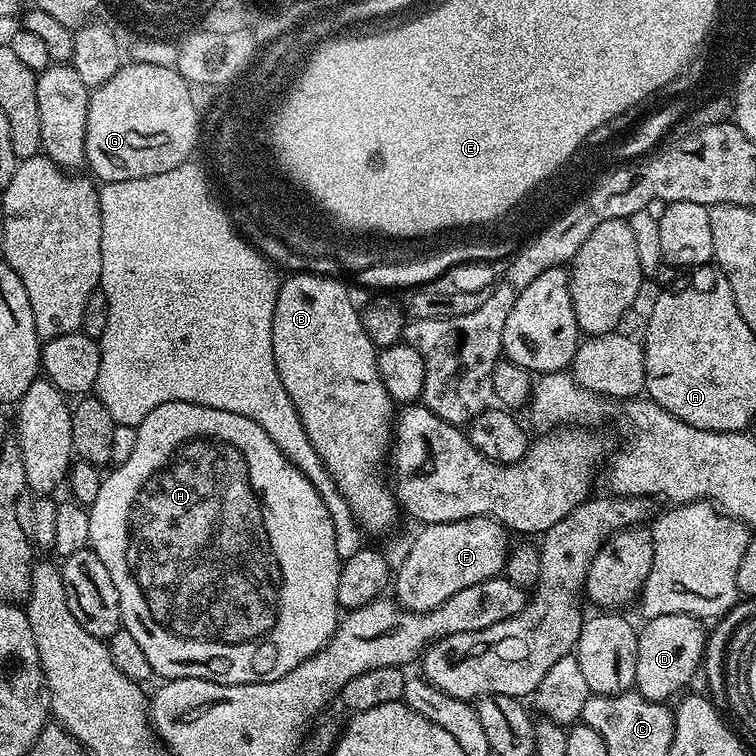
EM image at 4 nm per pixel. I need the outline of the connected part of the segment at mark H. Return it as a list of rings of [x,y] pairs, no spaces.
[[[166,402],[150,410],[135,432],[136,441],[128,457],[109,476],[107,473],[103,477],[102,490],[98,490],[98,498],[94,498],[88,508],[88,542],[98,558],[102,558],[102,566],[110,570],[110,578],[114,578],[123,631],[130,633],[138,646],[142,646],[146,662],[150,662],[153,673],[160,678],[197,676],[219,684],[261,684],[282,678],[294,666],[301,664],[310,655],[310,650],[323,648],[338,627],[336,587],[342,561],[336,527],[324,499],[284,455],[270,434],[266,434],[256,420],[242,414],[230,414],[226,410],[214,410],[190,402]]]

